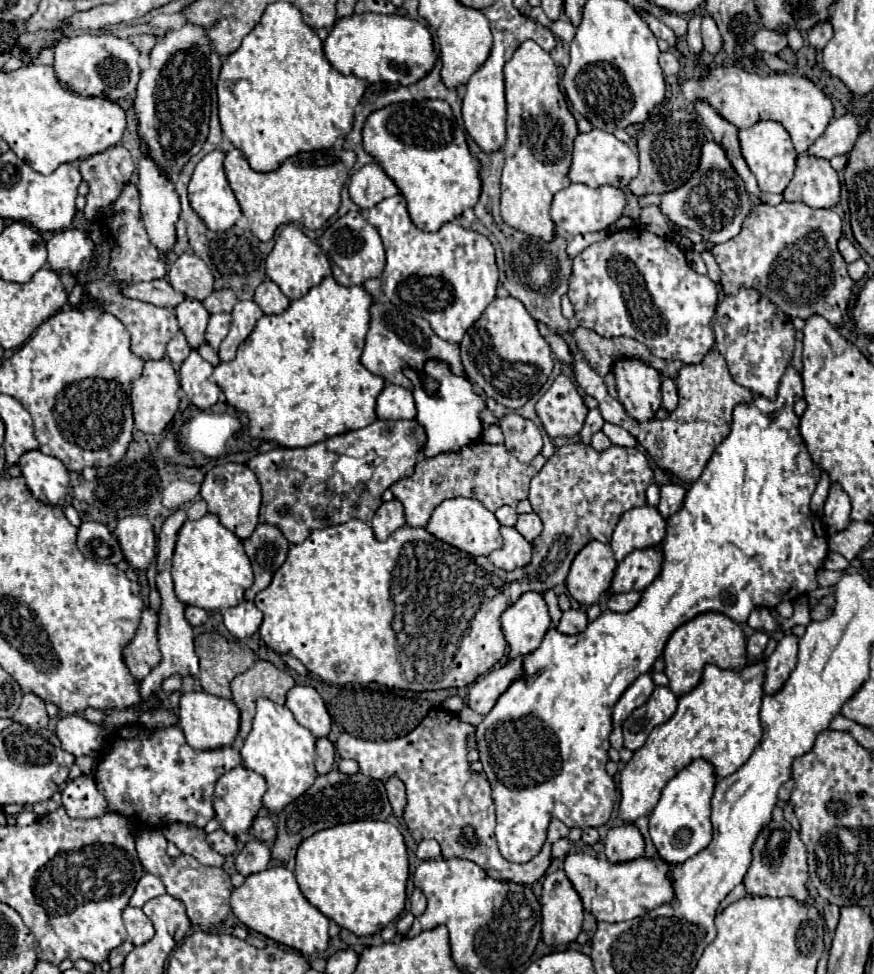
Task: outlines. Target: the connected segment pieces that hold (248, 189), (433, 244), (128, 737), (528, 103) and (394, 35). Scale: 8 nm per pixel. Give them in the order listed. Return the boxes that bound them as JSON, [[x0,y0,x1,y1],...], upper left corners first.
[[224,147,356,241],[368,195,498,343],[94,725,240,831],[500,41,578,241],[324,13,436,85]]

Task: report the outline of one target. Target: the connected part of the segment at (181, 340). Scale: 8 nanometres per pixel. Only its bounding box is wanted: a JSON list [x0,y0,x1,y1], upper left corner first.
[166,331,190,369]

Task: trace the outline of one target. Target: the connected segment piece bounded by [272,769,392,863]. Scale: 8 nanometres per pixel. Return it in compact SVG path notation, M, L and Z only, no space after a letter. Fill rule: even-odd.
M332 769L326 775L318 775L314 785L302 793L296 801L292 801L288 807L280 811L278 817L278 837L272 845L272 857L278 861L292 861L296 855L298 845L302 843L302 831L308 825L308 837L318 833L320 829L328 829L340 823L350 821L366 821L366 819L380 819L386 821L392 815L390 801L386 797L386 789L382 781L376 781L372 777L366 777L362 773L356 773L352 777L342 775L338 769Z

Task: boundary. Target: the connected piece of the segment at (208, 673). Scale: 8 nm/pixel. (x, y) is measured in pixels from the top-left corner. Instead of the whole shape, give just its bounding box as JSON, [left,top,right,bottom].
[194,633,256,699]

